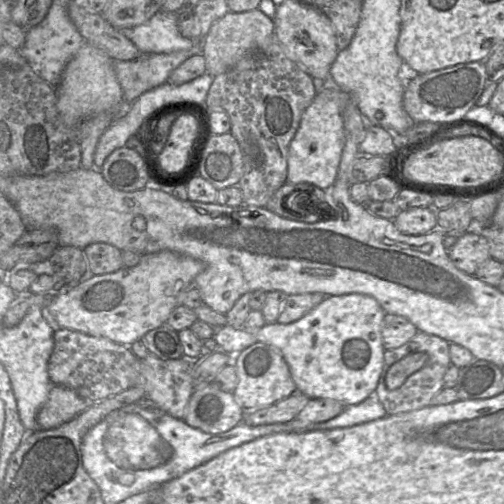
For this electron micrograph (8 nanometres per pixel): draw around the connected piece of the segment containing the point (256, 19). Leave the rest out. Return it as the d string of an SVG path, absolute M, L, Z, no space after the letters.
M258 8L242 13L228 11L212 24L202 41L201 53L205 58L206 72L212 76L224 73L245 56L268 47L272 40L276 40L273 19Z

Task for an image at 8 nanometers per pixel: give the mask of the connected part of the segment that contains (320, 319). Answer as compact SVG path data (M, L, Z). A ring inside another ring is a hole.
M350 293L327 296L294 322L265 323L258 331L249 333L255 335L257 341L273 347L283 356L296 384L296 392L309 398L330 398L345 406L351 406L375 393L384 365L382 324L385 314L380 304L368 295Z

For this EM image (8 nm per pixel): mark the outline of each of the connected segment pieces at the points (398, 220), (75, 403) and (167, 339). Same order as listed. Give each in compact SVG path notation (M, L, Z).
M432 207L399 211L393 221L400 232L408 235L424 235L438 227L437 212Z
M53 385L47 401L37 413L37 429L49 430L60 427L85 411L90 404L73 390Z
M167 323L149 331L143 338L150 354L161 359L179 359L184 355L178 332Z

